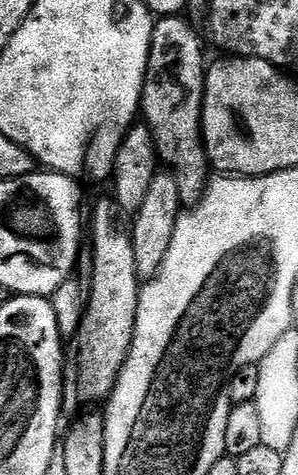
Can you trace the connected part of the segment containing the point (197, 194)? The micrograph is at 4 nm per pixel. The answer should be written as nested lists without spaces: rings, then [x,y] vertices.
[[[159,16],[155,20],[140,113],[154,136],[159,162],[176,179],[183,206],[193,207],[202,200],[212,180],[210,156],[202,140],[202,100],[206,98],[208,61],[202,58],[202,47],[184,18]]]

